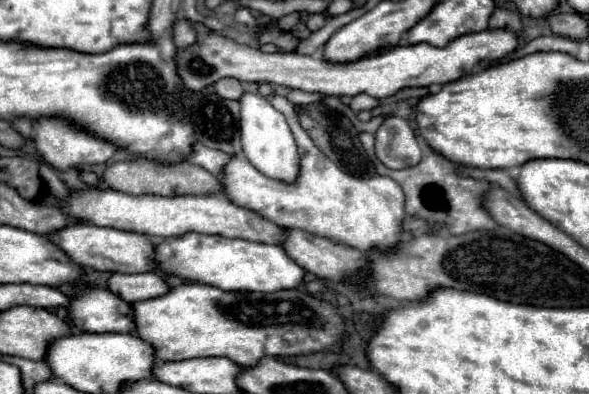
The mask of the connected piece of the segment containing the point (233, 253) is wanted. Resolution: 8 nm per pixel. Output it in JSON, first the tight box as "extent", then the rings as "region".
{"extent":[155,233,305,291],"region":[[[185,233],[177,239],[157,241],[155,259],[159,263],[159,269],[165,273],[173,273],[177,277],[183,277],[183,279],[189,279],[195,283],[221,287],[223,291],[281,291],[281,289],[293,289],[293,287],[301,285],[305,279],[305,269],[301,265],[293,263],[293,259],[289,259],[289,255],[285,253],[283,247],[253,243],[253,241],[243,241],[243,239],[227,239],[221,235]]]}

